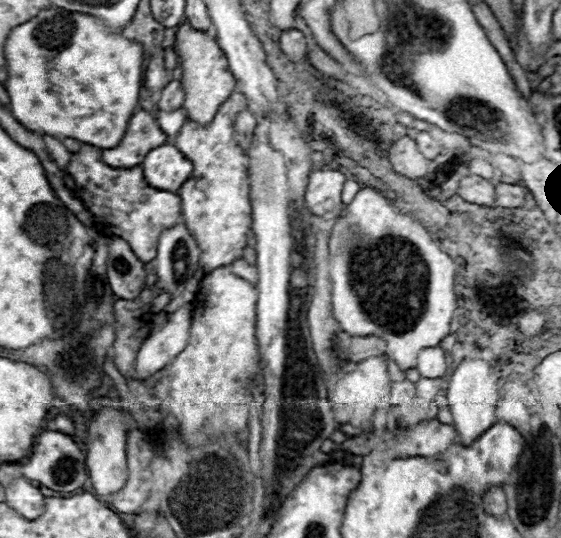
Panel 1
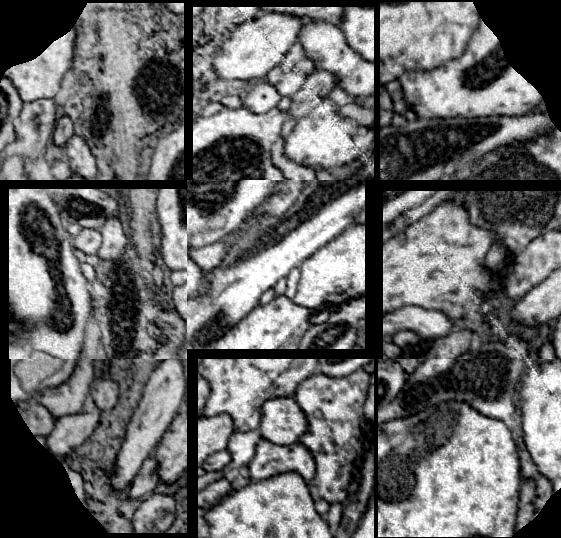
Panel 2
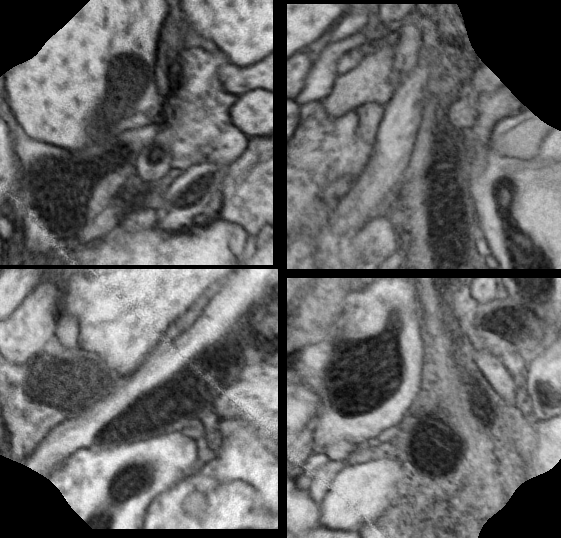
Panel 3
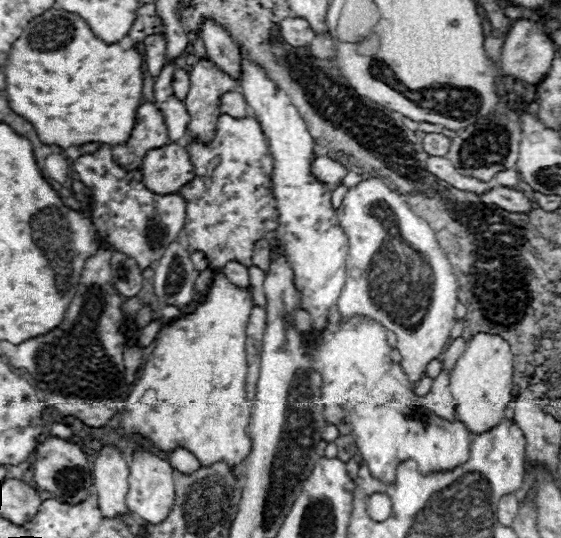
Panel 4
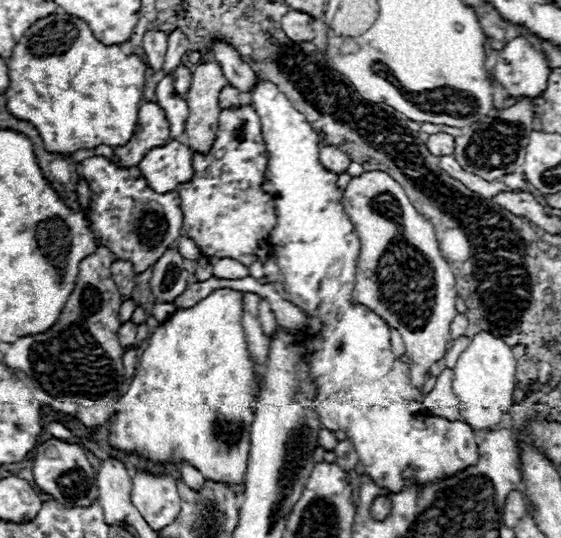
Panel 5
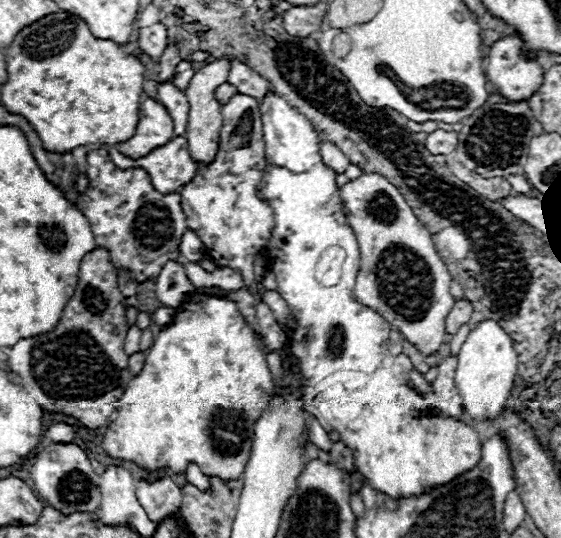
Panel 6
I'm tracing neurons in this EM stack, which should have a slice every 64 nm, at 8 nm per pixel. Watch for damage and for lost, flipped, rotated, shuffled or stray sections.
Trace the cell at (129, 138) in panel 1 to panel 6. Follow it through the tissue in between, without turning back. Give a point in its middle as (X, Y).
(156, 127)

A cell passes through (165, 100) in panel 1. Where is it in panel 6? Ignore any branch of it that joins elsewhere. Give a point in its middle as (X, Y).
(185, 72)

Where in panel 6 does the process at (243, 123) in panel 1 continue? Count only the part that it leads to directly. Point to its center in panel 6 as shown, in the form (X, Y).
(224, 93)

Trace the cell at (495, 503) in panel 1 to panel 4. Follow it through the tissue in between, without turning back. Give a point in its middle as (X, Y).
(509, 506)

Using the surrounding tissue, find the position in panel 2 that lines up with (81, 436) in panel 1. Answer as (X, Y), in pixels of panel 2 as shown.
(545, 334)

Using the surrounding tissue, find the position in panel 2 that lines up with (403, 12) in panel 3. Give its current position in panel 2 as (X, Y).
(150, 502)

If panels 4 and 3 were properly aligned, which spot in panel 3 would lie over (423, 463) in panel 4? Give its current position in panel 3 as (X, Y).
(258, 499)

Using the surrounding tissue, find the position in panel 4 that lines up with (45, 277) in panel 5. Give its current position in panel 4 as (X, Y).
(46, 276)

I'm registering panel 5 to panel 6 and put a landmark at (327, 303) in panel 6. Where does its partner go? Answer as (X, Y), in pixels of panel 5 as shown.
(331, 302)

